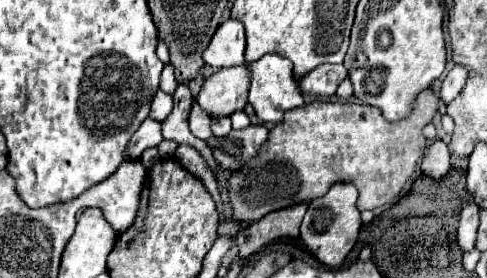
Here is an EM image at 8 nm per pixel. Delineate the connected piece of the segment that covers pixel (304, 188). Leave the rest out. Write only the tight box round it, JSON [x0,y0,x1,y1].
[226,90,440,224]

